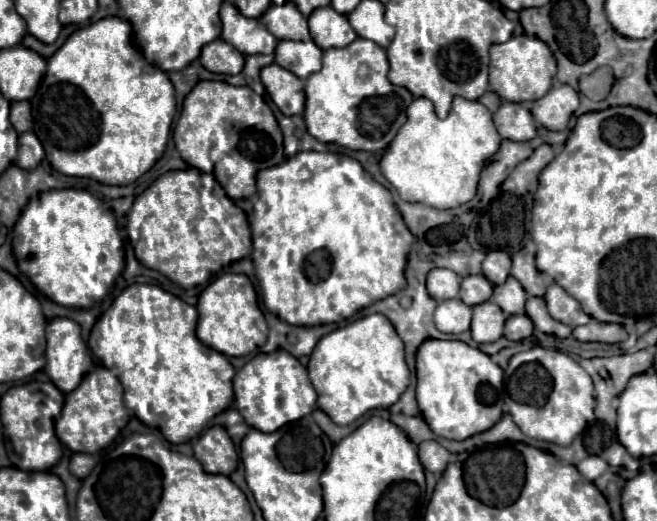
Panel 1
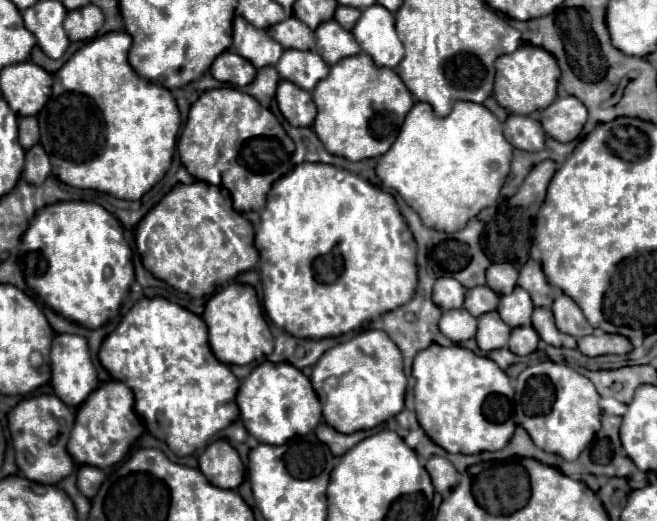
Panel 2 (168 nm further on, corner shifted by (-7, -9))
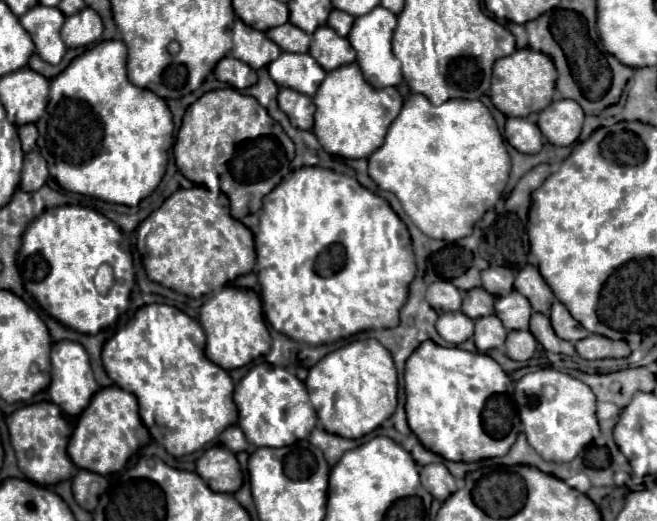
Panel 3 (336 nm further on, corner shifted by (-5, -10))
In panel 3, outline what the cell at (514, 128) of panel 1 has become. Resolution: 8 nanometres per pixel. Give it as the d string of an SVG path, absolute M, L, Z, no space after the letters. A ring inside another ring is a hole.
M508 118L504 136L518 152L538 154L542 150L542 132L528 118Z

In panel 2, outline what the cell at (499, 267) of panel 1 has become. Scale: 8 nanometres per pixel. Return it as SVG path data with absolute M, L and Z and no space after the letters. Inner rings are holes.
M492 263L486 271L486 279L492 291L496 291L498 295L508 295L516 287L518 269L512 263Z

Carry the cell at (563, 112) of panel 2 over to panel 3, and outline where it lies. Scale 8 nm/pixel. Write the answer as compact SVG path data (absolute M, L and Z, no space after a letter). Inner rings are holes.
M558 100L538 116L538 128L554 146L570 146L582 130L584 112L574 100Z

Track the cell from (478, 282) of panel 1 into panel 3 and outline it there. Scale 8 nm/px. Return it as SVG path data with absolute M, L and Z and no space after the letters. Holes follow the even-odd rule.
M472 288L464 294L462 312L472 320L490 316L490 314L494 314L494 296L488 294L484 288Z

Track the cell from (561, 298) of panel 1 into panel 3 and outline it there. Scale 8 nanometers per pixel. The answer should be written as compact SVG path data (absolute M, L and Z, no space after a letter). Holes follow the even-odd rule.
M554 302L552 304L552 314L550 314L550 320L552 320L552 328L554 332L562 338L562 340L568 340L568 342L578 342L586 336L590 336L588 330L582 328L580 322L576 322L570 312L566 310L566 306L562 302Z

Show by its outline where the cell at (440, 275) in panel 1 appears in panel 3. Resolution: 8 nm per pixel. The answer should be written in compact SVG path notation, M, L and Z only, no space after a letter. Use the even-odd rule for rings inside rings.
M438 280L428 286L426 300L438 314L442 314L442 312L450 312L450 310L460 310L462 292L452 282Z

